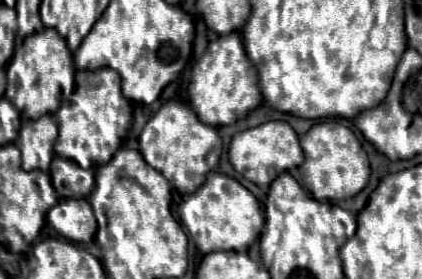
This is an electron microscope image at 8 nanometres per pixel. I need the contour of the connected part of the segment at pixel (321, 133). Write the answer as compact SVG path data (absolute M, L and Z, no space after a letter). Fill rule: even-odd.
M319 122L311 126L309 132L301 136L301 148L305 160L301 164L301 176L305 188L317 200L345 200L359 194L369 180L369 162L367 154L361 148L361 142L347 126L336 122Z

